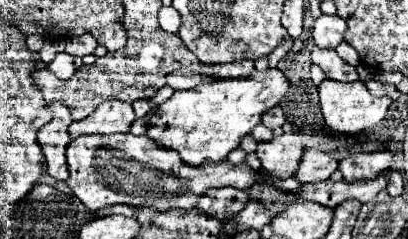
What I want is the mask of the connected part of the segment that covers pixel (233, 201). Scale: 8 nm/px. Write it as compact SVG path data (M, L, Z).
M236 188L206 190L206 194L202 194L202 198L198 200L196 208L202 210L202 214L206 214L208 218L230 220L244 210L248 198L250 196L244 190L236 190Z

